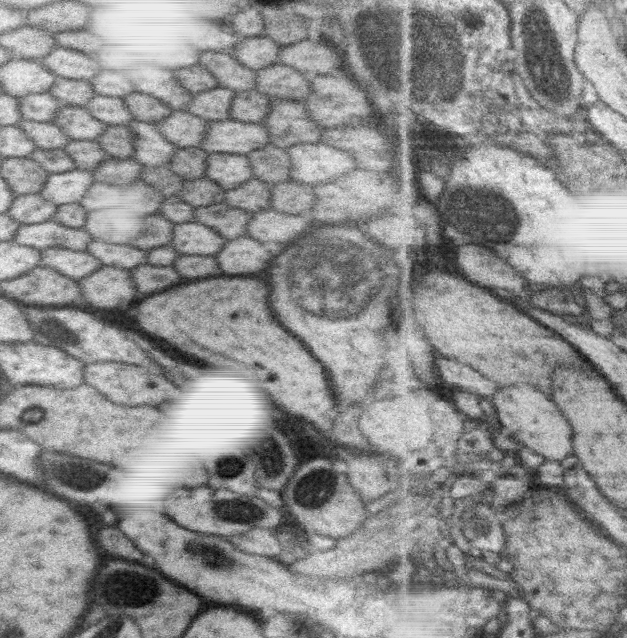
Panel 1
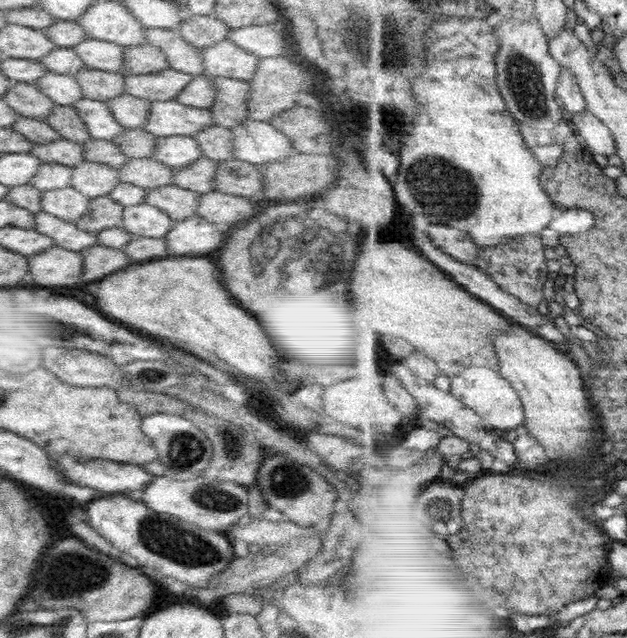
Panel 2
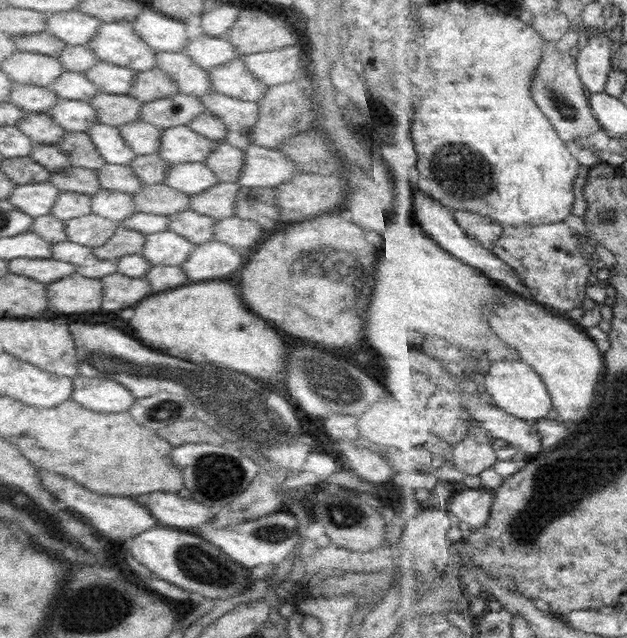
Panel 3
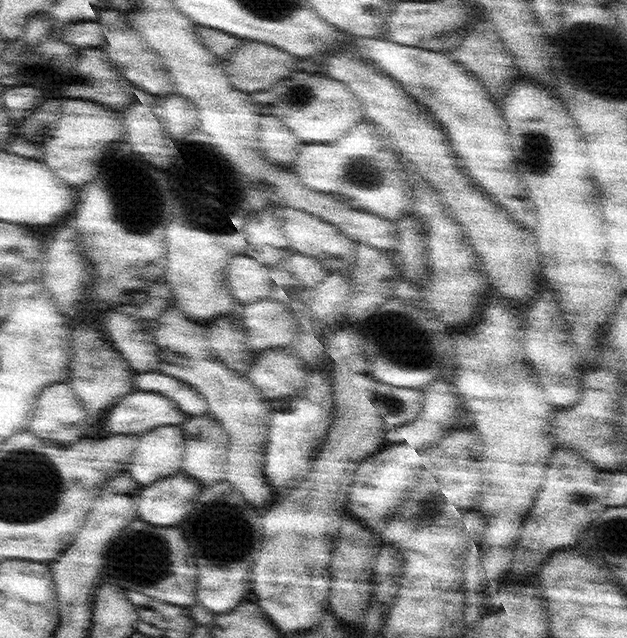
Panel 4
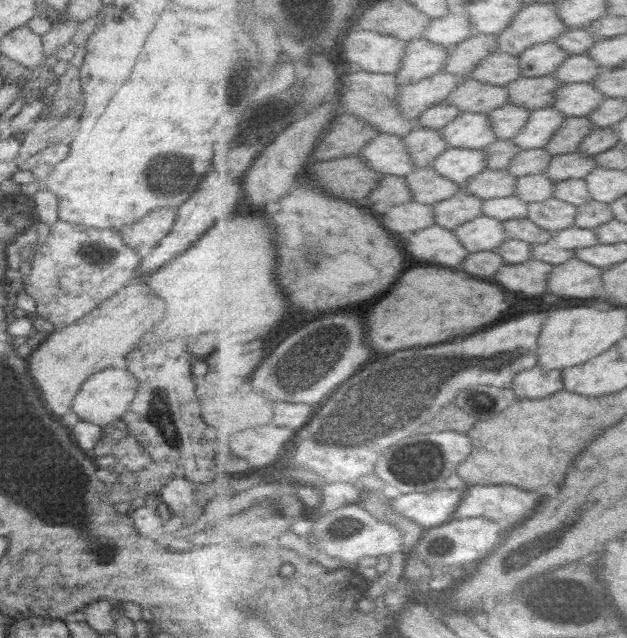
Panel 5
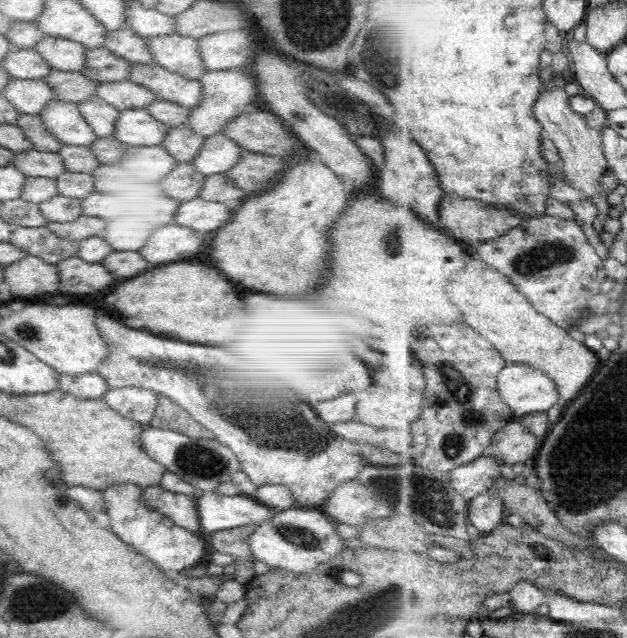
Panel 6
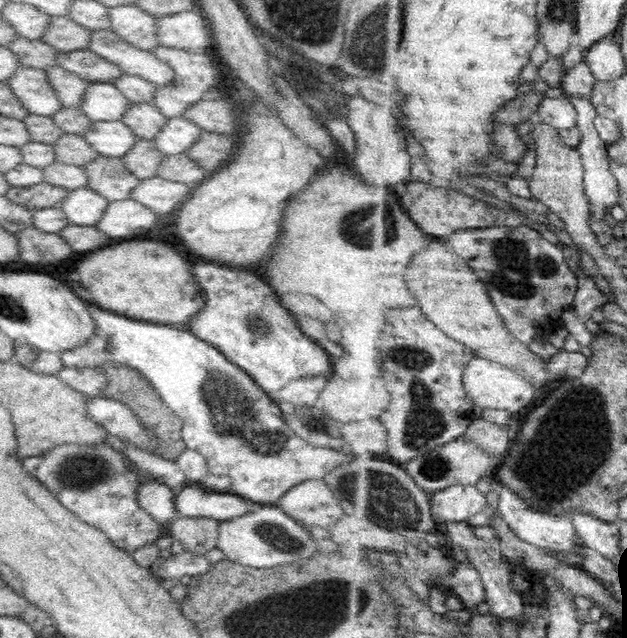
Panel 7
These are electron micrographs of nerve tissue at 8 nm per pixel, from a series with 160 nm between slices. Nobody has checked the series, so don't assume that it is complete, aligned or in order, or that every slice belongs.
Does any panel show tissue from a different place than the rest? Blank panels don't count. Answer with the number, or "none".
4

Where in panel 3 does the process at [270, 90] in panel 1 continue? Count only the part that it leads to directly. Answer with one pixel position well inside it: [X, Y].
[232, 79]

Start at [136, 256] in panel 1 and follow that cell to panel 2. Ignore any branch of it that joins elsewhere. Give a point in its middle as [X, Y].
[67, 236]

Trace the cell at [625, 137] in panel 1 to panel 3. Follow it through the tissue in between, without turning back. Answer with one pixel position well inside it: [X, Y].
[595, 62]

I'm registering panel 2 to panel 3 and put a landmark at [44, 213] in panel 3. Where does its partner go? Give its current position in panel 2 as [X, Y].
[9, 182]

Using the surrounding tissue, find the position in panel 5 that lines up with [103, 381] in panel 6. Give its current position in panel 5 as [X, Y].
[523, 381]

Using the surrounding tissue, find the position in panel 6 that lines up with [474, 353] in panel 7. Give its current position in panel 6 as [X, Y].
[509, 350]

